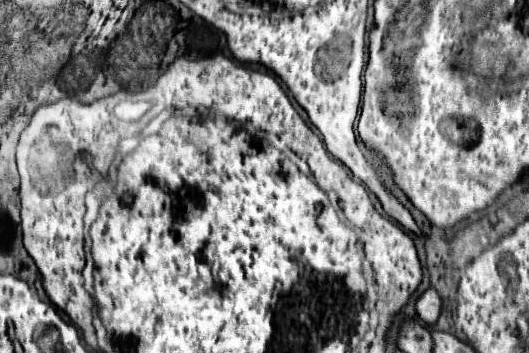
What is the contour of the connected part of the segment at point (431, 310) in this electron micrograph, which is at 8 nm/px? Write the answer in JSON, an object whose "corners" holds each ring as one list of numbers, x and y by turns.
{"corners":[[427,289,423,295,419,295,419,299,415,301,415,311,425,323,435,323,441,313,441,299,437,291]]}

